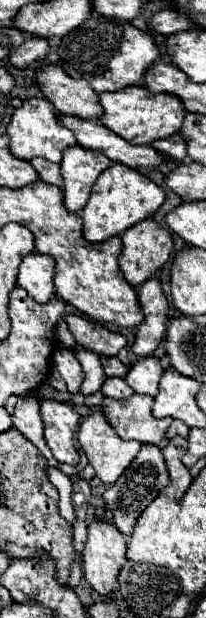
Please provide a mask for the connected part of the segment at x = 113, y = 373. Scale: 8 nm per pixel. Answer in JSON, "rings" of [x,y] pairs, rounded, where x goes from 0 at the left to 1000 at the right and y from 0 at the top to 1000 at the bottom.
{"rings":[[[485,578],[485,587],[524,610],[612,610],[621,604],[612,591],[573,578]]]}

